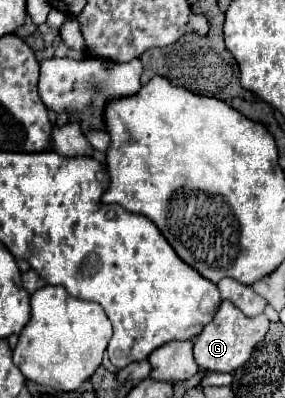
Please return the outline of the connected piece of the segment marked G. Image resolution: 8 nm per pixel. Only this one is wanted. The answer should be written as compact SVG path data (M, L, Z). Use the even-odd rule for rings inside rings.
M223 300L221 306L217 308L217 314L213 316L213 320L195 338L195 350L193 350L195 360L201 370L231 372L249 360L255 344L263 340L267 330L269 330L269 320L265 314L259 314L257 318L245 318L245 314L241 314L241 310L237 310L237 306Z

